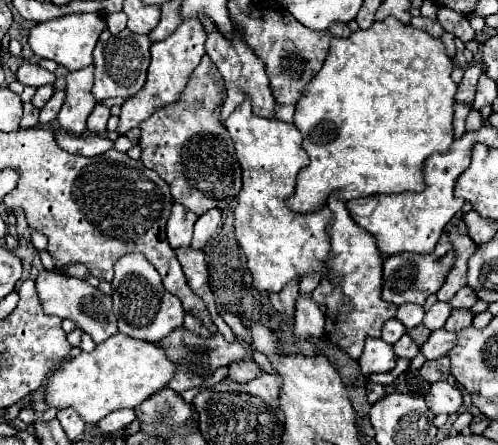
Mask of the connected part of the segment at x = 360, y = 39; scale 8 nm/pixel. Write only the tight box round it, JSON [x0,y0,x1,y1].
[286,16,456,214]

